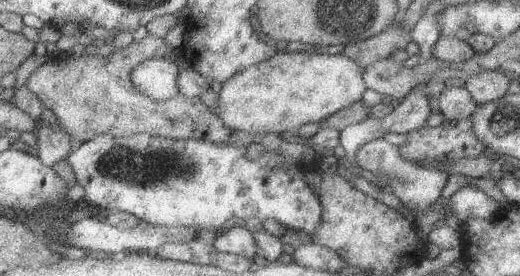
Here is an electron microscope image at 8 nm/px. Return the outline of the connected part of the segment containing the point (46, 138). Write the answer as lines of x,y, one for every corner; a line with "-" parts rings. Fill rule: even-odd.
45,108
42,116
35,121
33,133
37,139
33,150
46,166
53,167
73,152
70,146
71,135
60,126
56,112
50,108

